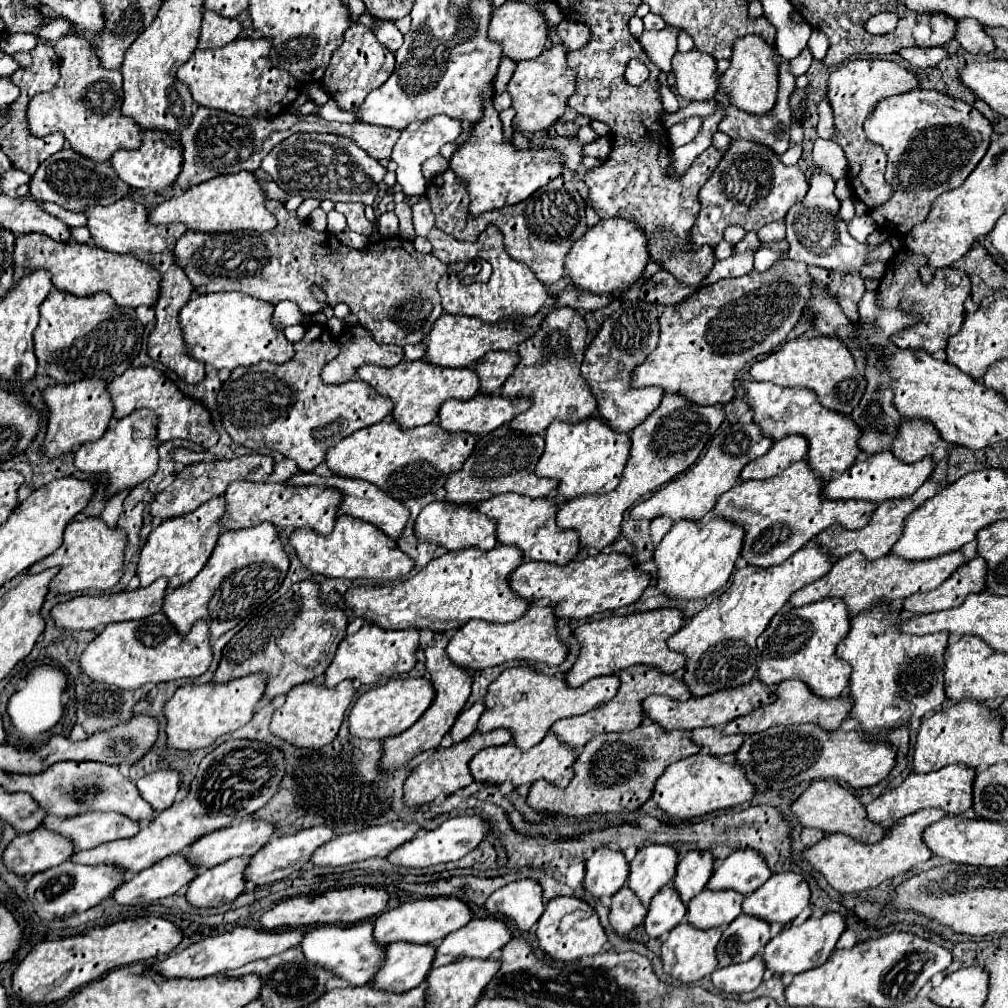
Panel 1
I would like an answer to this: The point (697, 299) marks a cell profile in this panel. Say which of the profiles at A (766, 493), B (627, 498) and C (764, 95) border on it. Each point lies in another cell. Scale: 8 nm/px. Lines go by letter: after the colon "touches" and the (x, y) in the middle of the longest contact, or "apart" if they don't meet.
A: apart
B: touches (692, 400)
C: apart

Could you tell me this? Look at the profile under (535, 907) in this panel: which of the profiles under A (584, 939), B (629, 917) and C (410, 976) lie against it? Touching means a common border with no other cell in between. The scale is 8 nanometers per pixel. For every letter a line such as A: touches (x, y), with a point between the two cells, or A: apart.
A: touches (540, 915)
B: apart
C: apart

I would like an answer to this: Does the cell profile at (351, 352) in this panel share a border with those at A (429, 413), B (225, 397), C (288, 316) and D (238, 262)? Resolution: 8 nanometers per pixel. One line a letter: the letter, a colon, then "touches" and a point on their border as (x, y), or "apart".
A: touches (376, 364)
B: touches (328, 362)
C: apart
D: touches (375, 340)

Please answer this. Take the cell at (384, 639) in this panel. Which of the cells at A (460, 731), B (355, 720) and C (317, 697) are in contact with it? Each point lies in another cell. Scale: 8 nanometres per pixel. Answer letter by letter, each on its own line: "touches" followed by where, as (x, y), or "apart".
A: apart
B: touches (385, 681)
C: touches (338, 683)

